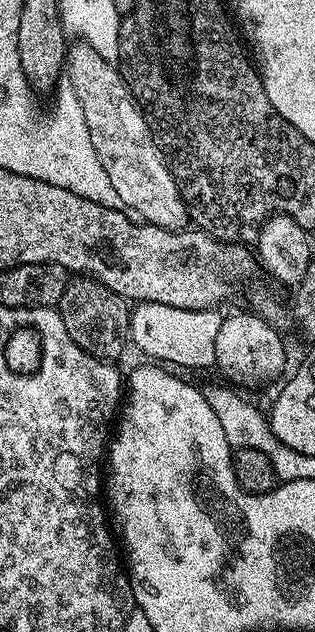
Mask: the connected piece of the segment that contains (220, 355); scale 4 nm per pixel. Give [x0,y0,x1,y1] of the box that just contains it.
[217,311,287,385]

